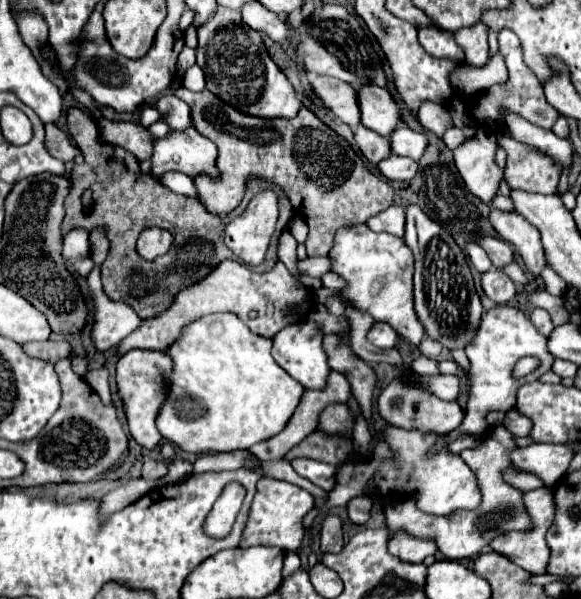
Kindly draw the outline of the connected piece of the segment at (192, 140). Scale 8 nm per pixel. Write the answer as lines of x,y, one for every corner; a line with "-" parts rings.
195,128
185,132
171,130
167,138
155,140
151,174
161,178
165,172
183,172
191,178
197,178
201,174
219,178
215,160
217,146
209,138
201,136

